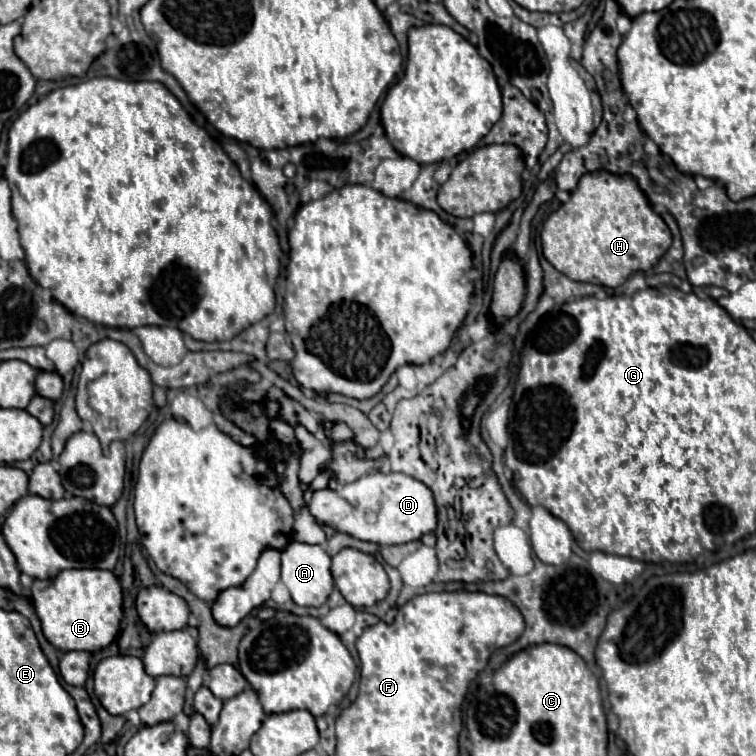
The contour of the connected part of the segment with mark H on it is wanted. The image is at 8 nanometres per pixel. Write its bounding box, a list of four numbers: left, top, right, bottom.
[540,171,672,287]

